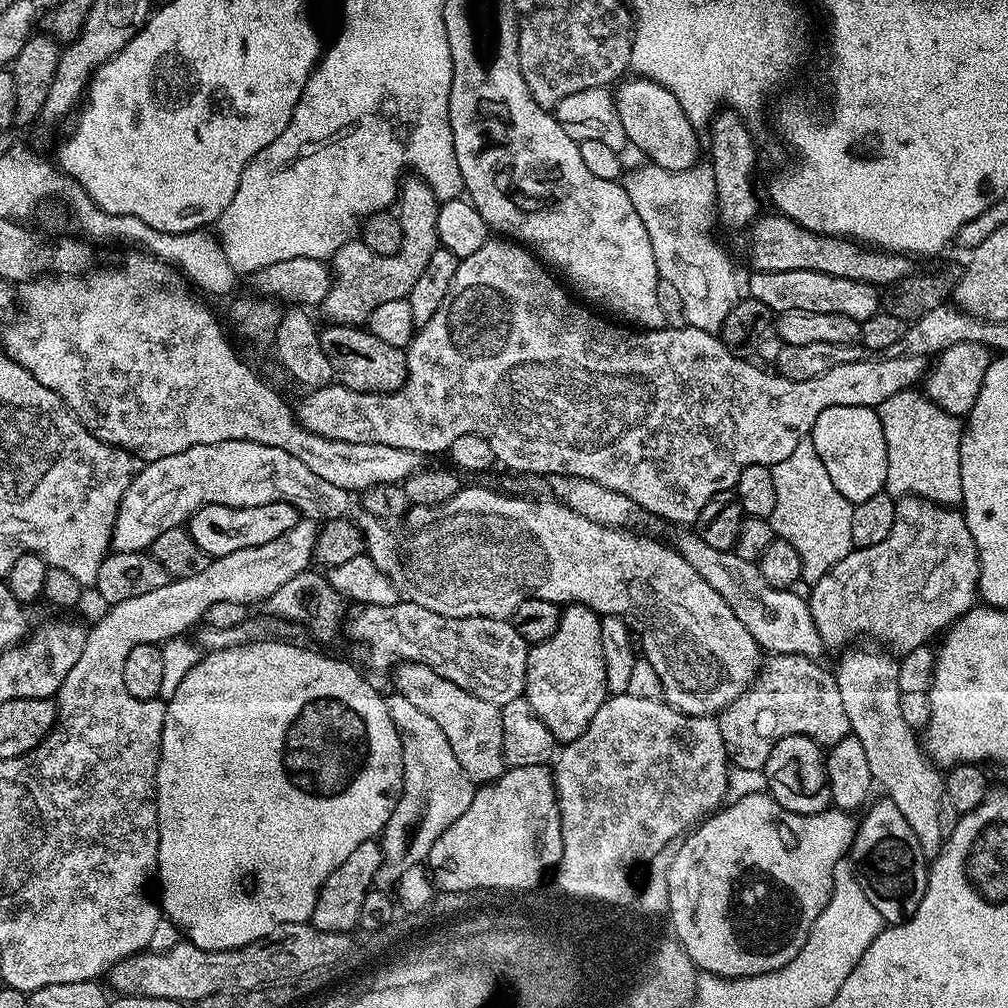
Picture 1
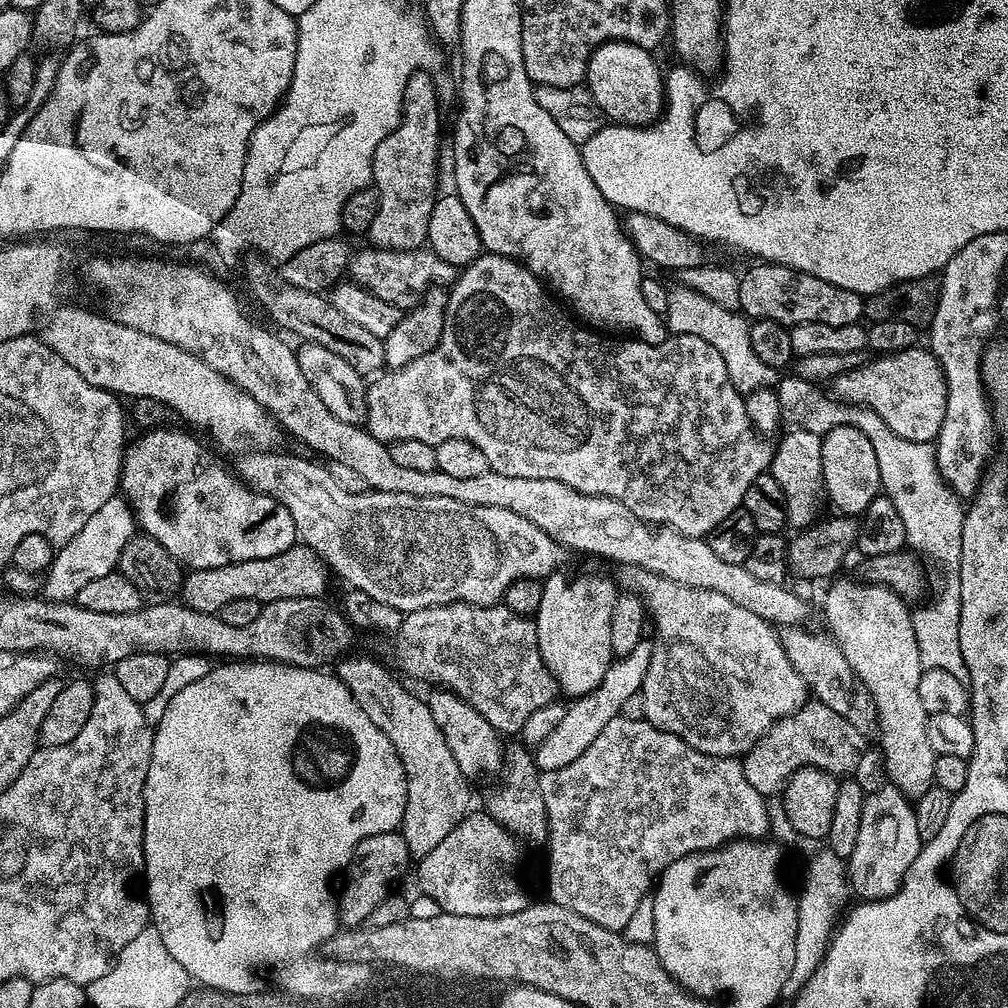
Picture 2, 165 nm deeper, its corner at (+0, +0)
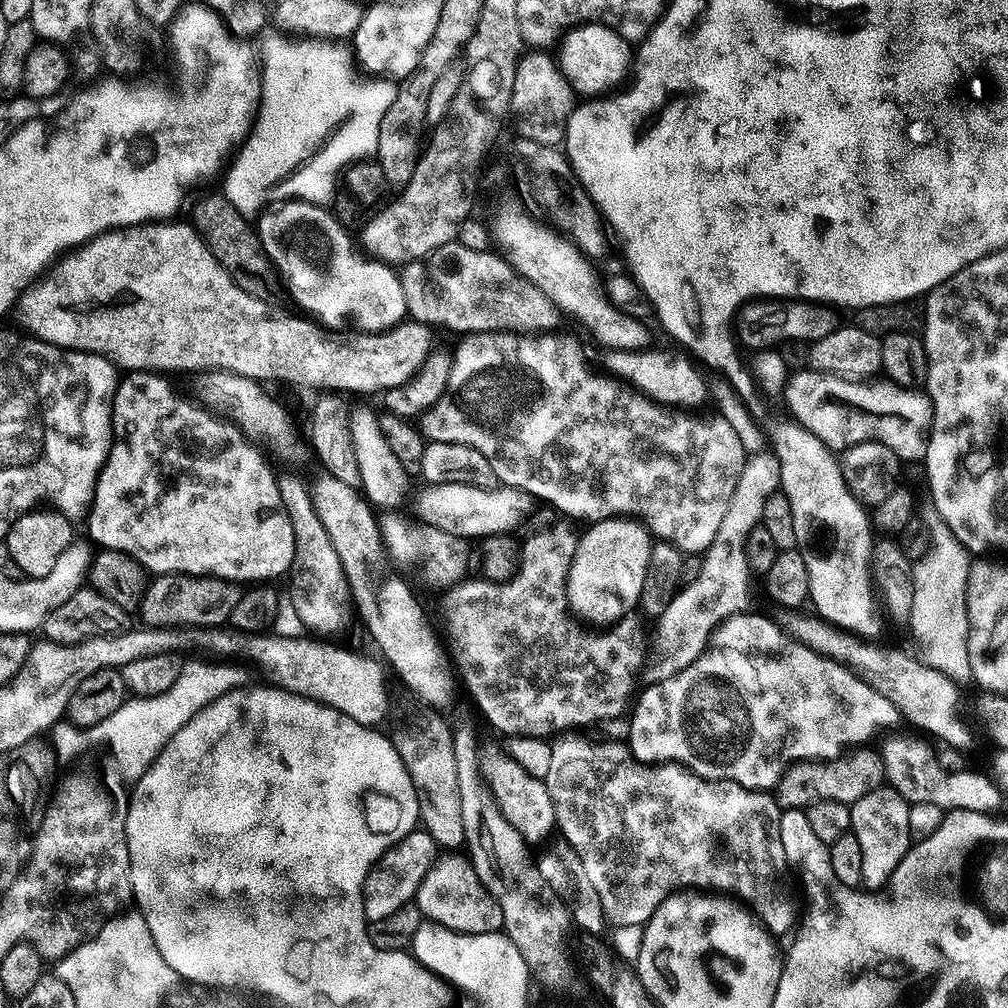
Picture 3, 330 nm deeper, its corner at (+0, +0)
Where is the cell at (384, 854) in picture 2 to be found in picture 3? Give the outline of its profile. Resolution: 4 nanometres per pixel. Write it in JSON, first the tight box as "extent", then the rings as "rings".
{"extent":[364,830,438,922],"rings":[[[417,830],[402,838],[393,848],[387,848],[380,855],[378,862],[368,872],[364,883],[364,916],[369,922],[378,918],[387,918],[402,906],[413,903],[422,878],[438,855],[438,843],[431,831]]]}

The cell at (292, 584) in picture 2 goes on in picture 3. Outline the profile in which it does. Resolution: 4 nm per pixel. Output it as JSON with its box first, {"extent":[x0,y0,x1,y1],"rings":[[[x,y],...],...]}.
{"extent":[138,572,241,628],"rings":[[[184,572],[157,575],[140,599],[138,615],[150,628],[215,628],[228,624],[230,610],[238,603],[241,585],[216,576],[187,576]]]}

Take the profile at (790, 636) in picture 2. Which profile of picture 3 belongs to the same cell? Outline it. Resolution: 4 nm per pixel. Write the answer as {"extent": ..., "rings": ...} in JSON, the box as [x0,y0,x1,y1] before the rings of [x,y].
{"extent":[882,736,1000,812],"rings":[[[892,736],[882,747],[884,757],[884,774],[887,783],[909,805],[918,802],[934,802],[934,806],[945,810],[965,808],[975,812],[987,812],[994,810],[1000,802],[1000,792],[996,784],[988,776],[979,776],[973,770],[965,770],[958,774],[950,774],[938,766],[936,748],[928,745],[927,739],[916,736]]]}

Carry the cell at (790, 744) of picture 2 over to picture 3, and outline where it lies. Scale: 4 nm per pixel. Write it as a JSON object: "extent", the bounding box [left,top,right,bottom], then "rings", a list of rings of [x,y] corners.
{"extent":[774,746,885,809],"rings":[[[856,746],[832,759],[797,760],[785,768],[774,789],[774,799],[781,809],[803,808],[816,800],[833,800],[852,805],[862,794],[885,783],[884,757],[872,746]]]}

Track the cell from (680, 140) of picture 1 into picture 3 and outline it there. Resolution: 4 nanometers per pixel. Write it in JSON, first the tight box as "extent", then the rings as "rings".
{"extent":[558,23,634,98],"rings":[[[601,23],[580,24],[571,28],[560,42],[559,52],[558,63],[562,74],[580,98],[599,98],[619,89],[629,79],[634,64],[634,52],[629,41]]]}

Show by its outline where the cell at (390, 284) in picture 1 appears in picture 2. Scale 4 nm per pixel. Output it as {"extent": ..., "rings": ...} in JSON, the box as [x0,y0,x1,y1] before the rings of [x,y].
{"extent":[366,71,440,252],"rings":[[[431,71],[416,72],[406,82],[404,114],[400,125],[374,150],[372,184],[378,194],[378,218],[366,234],[371,247],[394,252],[411,252],[428,239],[428,223],[438,199],[436,159],[440,156],[440,110],[436,106],[436,86]]]}

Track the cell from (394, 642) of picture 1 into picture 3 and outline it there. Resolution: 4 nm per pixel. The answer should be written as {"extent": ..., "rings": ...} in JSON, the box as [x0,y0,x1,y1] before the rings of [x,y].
{"extent":[440,523,644,738],"rings":[[[571,523],[568,524],[556,524],[553,528],[544,528],[541,532],[534,533],[525,544],[522,544],[520,566],[505,584],[495,584],[492,580],[483,578],[477,578],[477,580],[465,578],[460,583],[453,584],[443,593],[444,601],[440,604],[441,610],[444,611],[445,633],[443,632],[443,635],[446,637],[446,648],[450,653],[451,663],[454,665],[463,687],[464,684],[468,687],[473,702],[480,707],[481,714],[488,719],[489,726],[497,728],[500,732],[505,732],[505,737],[508,738],[514,736],[548,738],[551,737],[551,732],[560,732],[563,728],[576,728],[579,724],[596,724],[600,719],[604,720],[606,708],[615,707],[617,704],[623,704],[628,708],[630,704],[629,695],[632,692],[632,682],[636,678],[636,667],[639,666],[640,658],[644,652],[644,628],[640,625],[641,617],[639,615],[636,617],[636,614],[623,616],[607,630],[597,631],[600,632],[597,636],[592,633],[595,631],[585,630],[570,617],[568,596],[564,593],[564,583],[568,577],[568,562],[572,559],[576,549],[578,532],[577,529],[571,528],[571,526],[573,527]]]}

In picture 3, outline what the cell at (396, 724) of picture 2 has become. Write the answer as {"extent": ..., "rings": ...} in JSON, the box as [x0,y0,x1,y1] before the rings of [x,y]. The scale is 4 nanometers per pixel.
{"extent":[279,475,354,638],"rings":[[[281,475],[279,481],[282,506],[290,518],[290,526],[294,526],[294,562],[286,576],[292,608],[297,618],[309,628],[309,633],[320,638],[336,638],[339,632],[351,626],[352,616],[354,620],[352,595],[342,562],[338,562],[330,534],[326,534],[326,526],[322,526],[314,510],[309,485],[296,476]]]}

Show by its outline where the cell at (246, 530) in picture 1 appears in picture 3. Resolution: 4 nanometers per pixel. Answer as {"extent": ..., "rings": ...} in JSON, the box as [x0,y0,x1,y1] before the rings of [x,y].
{"extent":[86,372,294,582],"rings":[[[128,372],[119,377],[112,399],[112,445],[100,471],[100,477],[96,480],[92,507],[86,513],[89,532],[87,535],[91,543],[101,549],[113,548],[125,552],[127,556],[133,556],[152,574],[184,572],[187,576],[216,576],[219,580],[237,582],[272,582],[275,576],[283,577],[294,562],[294,526],[290,526],[290,518],[282,506],[277,473],[272,473],[271,466],[264,461],[265,453],[227,420],[209,412],[203,406],[197,406],[195,403],[192,405],[176,396],[175,390],[164,380],[167,379],[155,372]]]}

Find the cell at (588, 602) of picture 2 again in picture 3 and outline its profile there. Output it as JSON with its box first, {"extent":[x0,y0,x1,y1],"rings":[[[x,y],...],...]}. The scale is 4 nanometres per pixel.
{"extent":[564,518,654,626],"rings":[[[635,518],[597,520],[585,528],[588,529],[579,533],[576,549],[568,562],[564,593],[568,596],[571,615],[577,621],[588,626],[611,626],[640,603],[642,578],[646,578],[654,537]]]}

